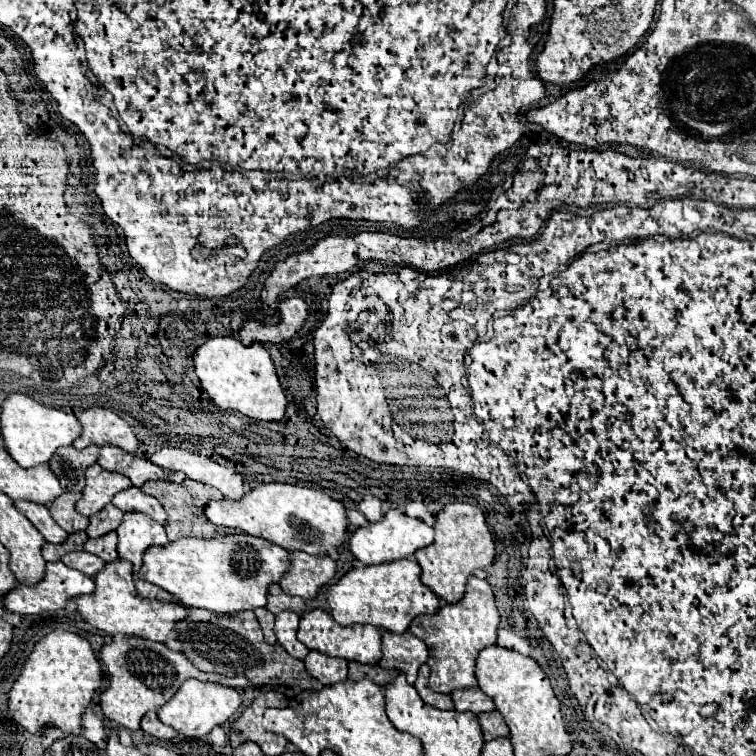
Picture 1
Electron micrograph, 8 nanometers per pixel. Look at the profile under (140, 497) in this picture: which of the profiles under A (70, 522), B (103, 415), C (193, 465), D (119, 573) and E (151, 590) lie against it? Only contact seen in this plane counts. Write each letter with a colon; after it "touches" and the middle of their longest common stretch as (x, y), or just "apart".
A: apart
B: apart
C: apart
D: apart
E: apart

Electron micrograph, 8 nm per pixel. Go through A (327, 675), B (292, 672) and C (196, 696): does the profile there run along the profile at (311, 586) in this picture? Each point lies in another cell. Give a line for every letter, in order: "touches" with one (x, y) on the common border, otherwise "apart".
A: apart
B: apart
C: apart

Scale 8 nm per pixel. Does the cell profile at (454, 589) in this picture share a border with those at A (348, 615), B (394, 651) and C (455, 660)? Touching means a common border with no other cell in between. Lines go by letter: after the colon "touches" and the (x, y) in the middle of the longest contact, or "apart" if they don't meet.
A: touches (425, 584)
B: apart
C: touches (463, 593)

